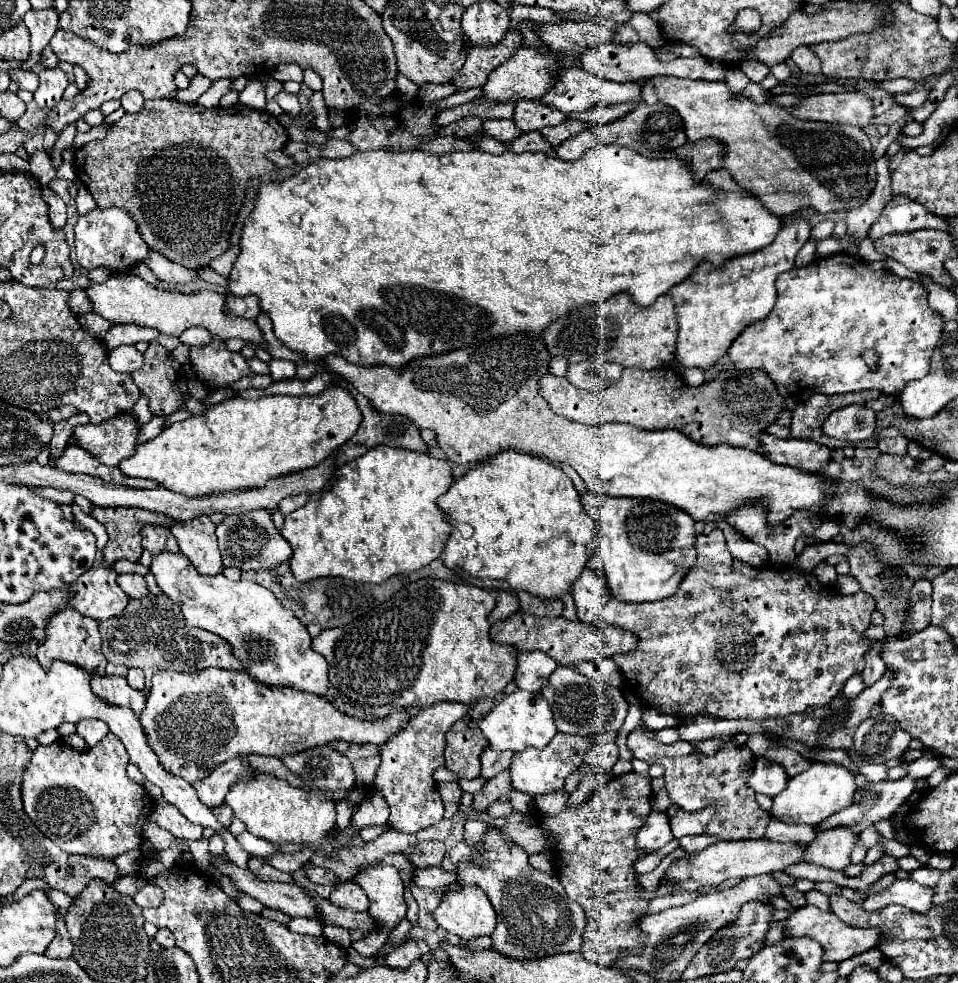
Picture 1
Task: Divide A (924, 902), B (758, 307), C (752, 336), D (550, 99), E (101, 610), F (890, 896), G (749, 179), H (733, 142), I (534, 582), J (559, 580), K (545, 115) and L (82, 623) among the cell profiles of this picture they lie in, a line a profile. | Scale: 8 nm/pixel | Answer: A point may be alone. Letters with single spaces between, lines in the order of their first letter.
A F
B
C
D
E
G H
I J
K
L

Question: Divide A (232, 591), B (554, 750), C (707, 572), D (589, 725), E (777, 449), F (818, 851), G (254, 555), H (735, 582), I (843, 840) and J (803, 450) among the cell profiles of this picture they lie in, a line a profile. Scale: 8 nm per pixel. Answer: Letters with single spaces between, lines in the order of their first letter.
A
B
C H
D
E J
F I
G

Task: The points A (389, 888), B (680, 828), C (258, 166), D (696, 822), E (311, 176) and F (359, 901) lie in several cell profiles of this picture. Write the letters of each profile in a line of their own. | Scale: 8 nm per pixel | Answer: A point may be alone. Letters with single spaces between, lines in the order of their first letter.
A
B D
C
E
F

